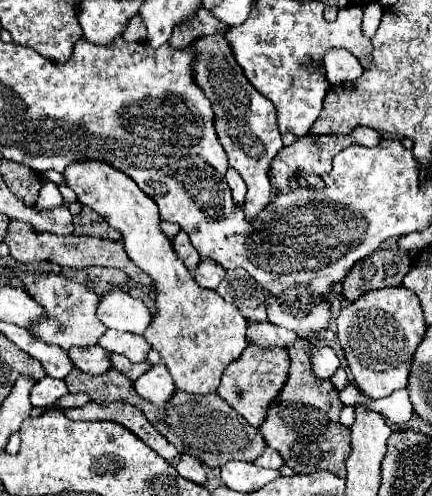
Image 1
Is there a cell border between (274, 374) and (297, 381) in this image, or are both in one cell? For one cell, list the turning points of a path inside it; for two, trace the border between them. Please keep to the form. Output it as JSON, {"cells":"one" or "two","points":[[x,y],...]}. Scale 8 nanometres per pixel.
{"cells":"two","points":[[258,428],[264,423],[265,414],[268,412],[272,401],[280,394],[281,388],[288,378],[289,357],[285,348]]}

